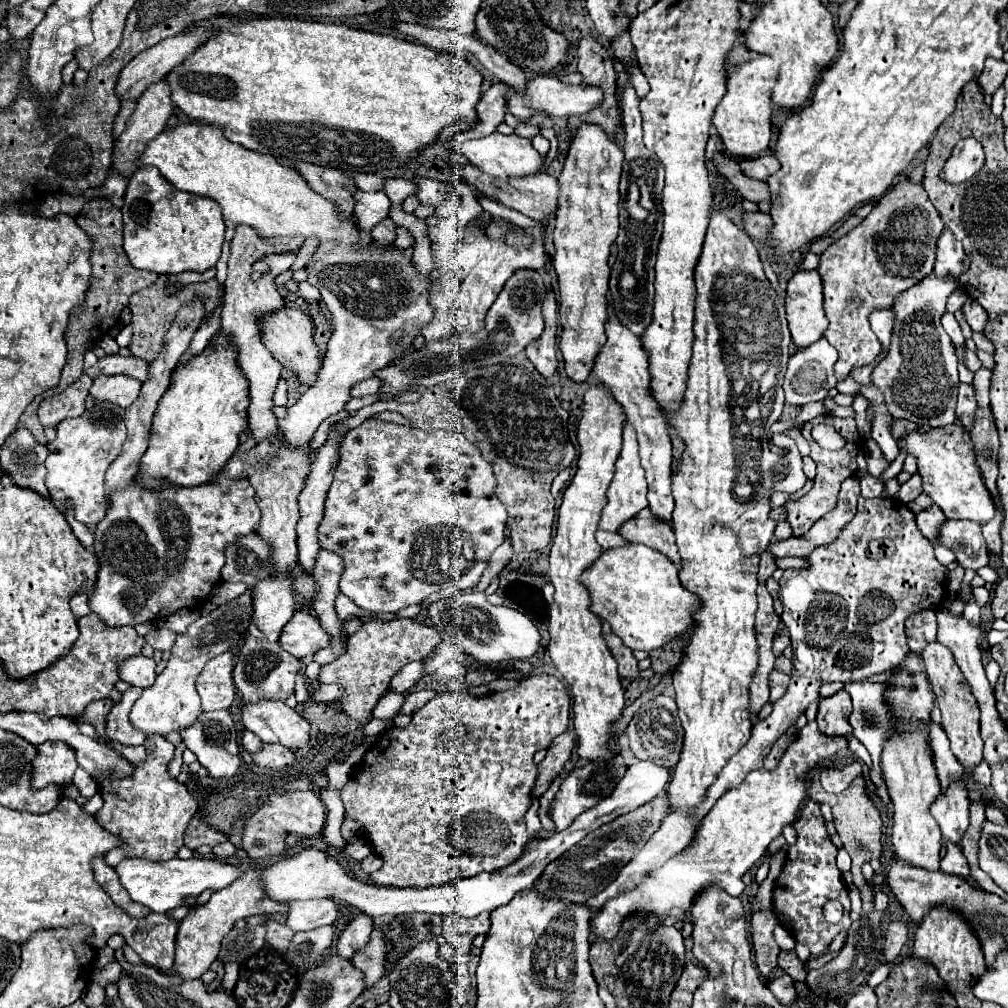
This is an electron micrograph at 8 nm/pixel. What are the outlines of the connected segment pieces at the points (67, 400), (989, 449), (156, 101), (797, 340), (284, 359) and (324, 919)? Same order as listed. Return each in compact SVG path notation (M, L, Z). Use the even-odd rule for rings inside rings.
M83 374L75 384L71 384L65 392L45 398L39 404L39 422L43 428L57 428L57 424L65 418L75 418L83 414L83 404L91 388L91 378Z
M977 408L977 424L971 432L971 438L975 442L975 454L977 454L977 462L985 472L985 484L989 484L989 490L995 492L993 496L997 498L997 448L999 448L999 440L997 440L997 428L993 424L993 414L987 410Z
M159 80L159 82L153 82L149 84L149 88L145 88L141 92L141 96L137 98L137 108L135 112L131 114L131 118L127 120L127 126L125 126L125 132L117 138L115 142L115 152L113 152L113 166L123 174L123 176L131 176L135 170L137 170L137 164L135 164L135 158L141 154L143 146L147 144L147 140L151 140L153 136L157 136L163 126L167 124L169 116L173 112L173 102L171 102L171 88L165 80Z
M817 270L797 272L789 280L785 308L795 348L805 348L823 338L827 318L823 310L823 288Z
M283 308L281 312L275 312L273 316L269 316L269 320L265 320L265 328L261 332L263 332L265 346L273 352L273 356L285 368L291 368L297 374L301 384L305 384L309 388L315 386L317 374L321 370L323 356L313 342L313 322L311 322L311 318L305 312L301 312L299 308Z
M323 898L323 900L291 900L287 902L289 910L287 910L287 918L285 918L285 924L291 928L291 930L313 930L313 928L319 928L319 926L331 926L337 922L339 918L339 906L335 904L333 898Z

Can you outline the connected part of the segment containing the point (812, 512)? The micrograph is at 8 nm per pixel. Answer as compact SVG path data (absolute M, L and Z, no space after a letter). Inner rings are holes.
M823 414L823 416L817 416L817 418L813 418L813 420L805 422L805 424L801 426L801 434L803 434L803 438L807 438L807 442L809 442L809 446L811 446L811 454L809 454L809 456L813 456L813 460L817 462L817 476L815 476L815 480L813 480L813 488L811 488L803 498L799 498L799 500L787 500L787 504L785 504L785 510L787 510L785 520L791 524L793 534L805 534L805 532L813 526L815 520L819 520L823 514L831 512L831 510L837 506L837 496L839 496L839 490L841 490L841 482L843 482L845 478L849 478L849 476L855 476L855 472L841 472L841 468L843 468L845 464L851 464L851 460L853 460L853 458L857 456L857 452L861 450L861 442L863 442L853 418L837 418L837 416L829 416L829 414ZM815 424L829 424L829 426L833 426L841 436L847 438L849 444L847 444L839 454L831 454L831 452L823 450L823 448L813 440L813 436L811 436L811 428L813 428Z

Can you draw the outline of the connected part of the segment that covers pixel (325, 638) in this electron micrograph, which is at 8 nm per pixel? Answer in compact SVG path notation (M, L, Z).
M299 610L285 624L279 644L295 658L303 658L307 654L315 654L321 648L327 648L331 644L331 636L323 630L317 616Z

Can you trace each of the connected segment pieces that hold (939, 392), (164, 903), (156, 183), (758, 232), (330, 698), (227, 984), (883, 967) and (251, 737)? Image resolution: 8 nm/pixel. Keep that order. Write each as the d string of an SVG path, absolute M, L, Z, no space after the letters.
M927 276L921 284L901 292L893 304L897 320L891 350L871 374L871 380L877 388L881 388L887 410L893 418L905 418L917 426L929 424L933 428L951 424L957 418L957 356L951 346L951 338L941 326L945 302L955 288L955 280L937 280L935 276Z
M193 856L189 860L173 858L167 862L125 858L115 866L115 870L119 874L121 884L129 892L131 900L151 908L153 912L169 912L173 908L179 908L185 904L187 898L197 898L205 890L211 892L223 890L243 874L243 868L237 864L229 864L219 858L203 858L203 856Z
M139 168L125 190L123 212L123 248L137 270L157 274L205 272L221 256L225 242L225 224L219 204L205 196L181 192L159 176L155 168Z
M755 212L755 214L745 214L745 230L755 238L755 240L761 240L765 242L769 232L773 228L773 218L769 214L763 214L763 212Z
M321 684L320 687L312 693L311 699L315 702L330 704L341 697L343 686L338 684Z
M226 964L225 975L221 987L224 991L231 992L239 979L239 964Z
M881 964L878 966L869 977L867 981L867 985L871 989L875 989L881 982L885 981L891 971L891 967L889 964Z
M249 730L243 732L243 748L245 748L249 754L259 752L261 746L265 746L265 744L261 742L261 738L259 738L257 734L253 734L253 732L249 732Z

